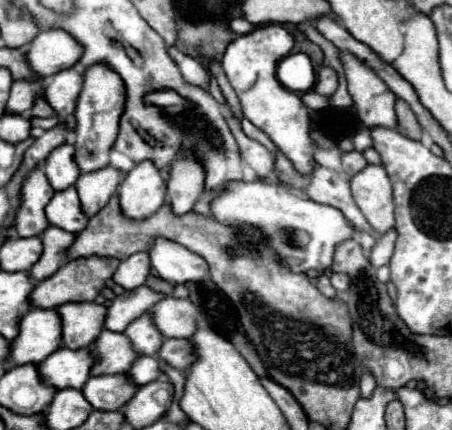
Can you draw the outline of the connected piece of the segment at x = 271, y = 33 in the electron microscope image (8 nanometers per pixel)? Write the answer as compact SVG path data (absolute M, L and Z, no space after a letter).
M267 24L255 28L245 36L237 36L227 46L221 64L241 102L243 118L263 130L273 140L273 144L293 162L293 166L301 170L301 174L309 174L315 164L313 140L309 138L309 112L305 106L301 106L299 96L291 90L285 90L285 86L281 86L275 76L277 62L285 58L291 48L293 36L279 24Z

